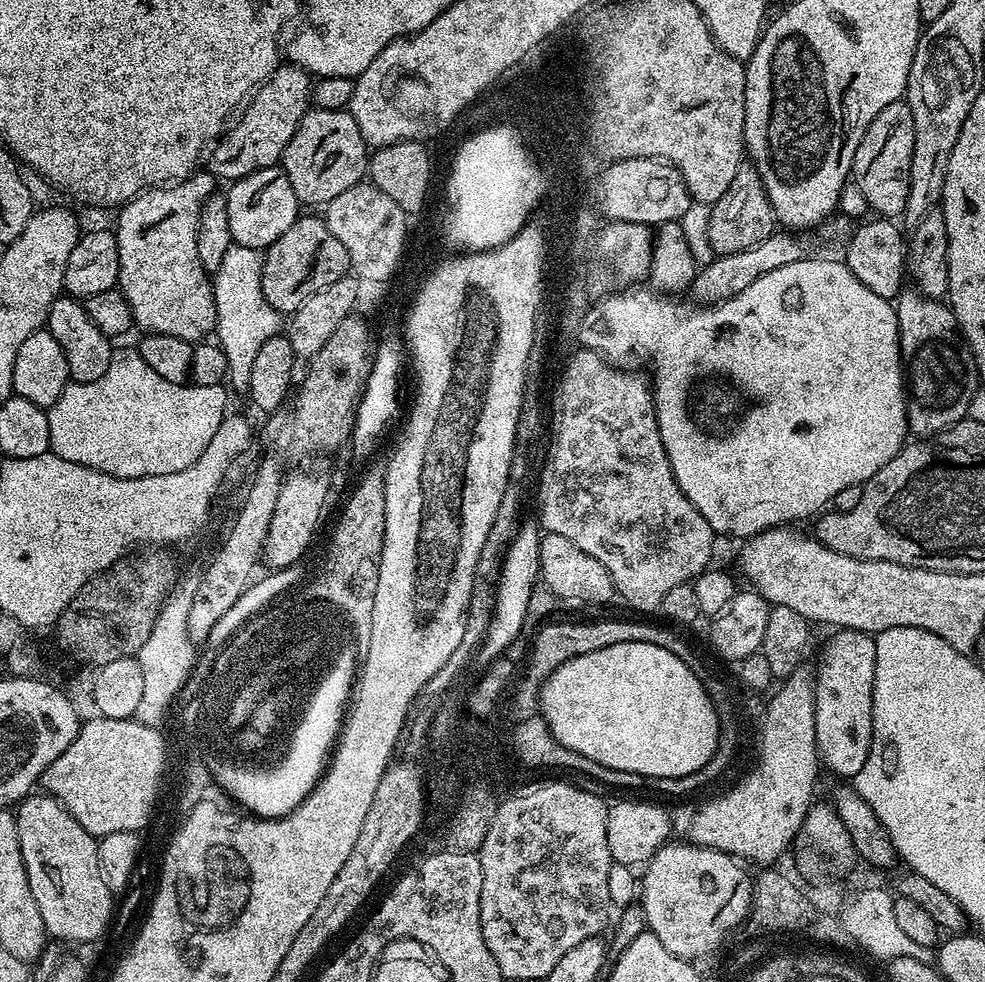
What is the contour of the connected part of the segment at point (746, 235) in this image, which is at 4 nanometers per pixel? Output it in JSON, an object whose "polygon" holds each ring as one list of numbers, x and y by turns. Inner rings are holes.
{"polygon":[[751,162,738,166,734,182,730,182,730,190,726,190,726,194,722,194,722,198,711,205,709,212,712,213,708,216,708,244,716,256,738,254,742,250,758,246,758,242,772,235,778,224,756,165]]}

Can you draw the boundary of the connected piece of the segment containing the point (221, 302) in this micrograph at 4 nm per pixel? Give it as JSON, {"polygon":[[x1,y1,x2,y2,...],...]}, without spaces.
{"polygon":[[233,244,230,250,226,250,226,258,222,258,222,266,218,266,212,280,216,303,214,336,227,356,227,383,232,384,233,390,241,394,247,393,250,386,250,374,258,359,258,350,262,350,262,345,282,328,281,313,270,306,266,294,262,292,263,265,264,257,257,249]]}

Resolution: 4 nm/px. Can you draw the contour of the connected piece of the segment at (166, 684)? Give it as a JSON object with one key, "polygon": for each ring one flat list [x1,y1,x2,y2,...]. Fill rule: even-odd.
{"polygon":[[190,578,183,584,184,581,168,597,160,616,156,619,154,630,150,630,150,638,146,638,138,653,142,666,142,702,138,702,135,719,151,728,160,728,163,725,172,699,174,702,179,697,180,688,187,682,198,659,197,649,188,633,190,602,196,593,196,580]]}

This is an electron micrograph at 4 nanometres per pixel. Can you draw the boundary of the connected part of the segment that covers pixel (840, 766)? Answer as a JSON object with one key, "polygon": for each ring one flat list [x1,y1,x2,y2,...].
{"polygon":[[853,628,836,630,824,644,816,673,816,751,819,759,840,778,855,778,866,766,872,741,872,683,876,641]]}

